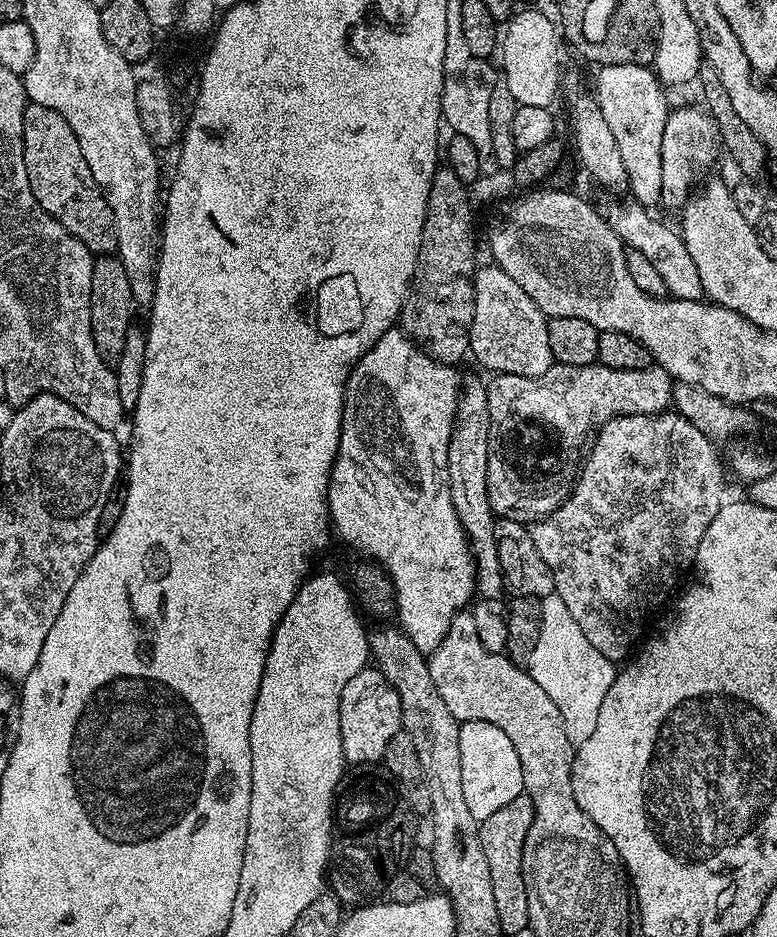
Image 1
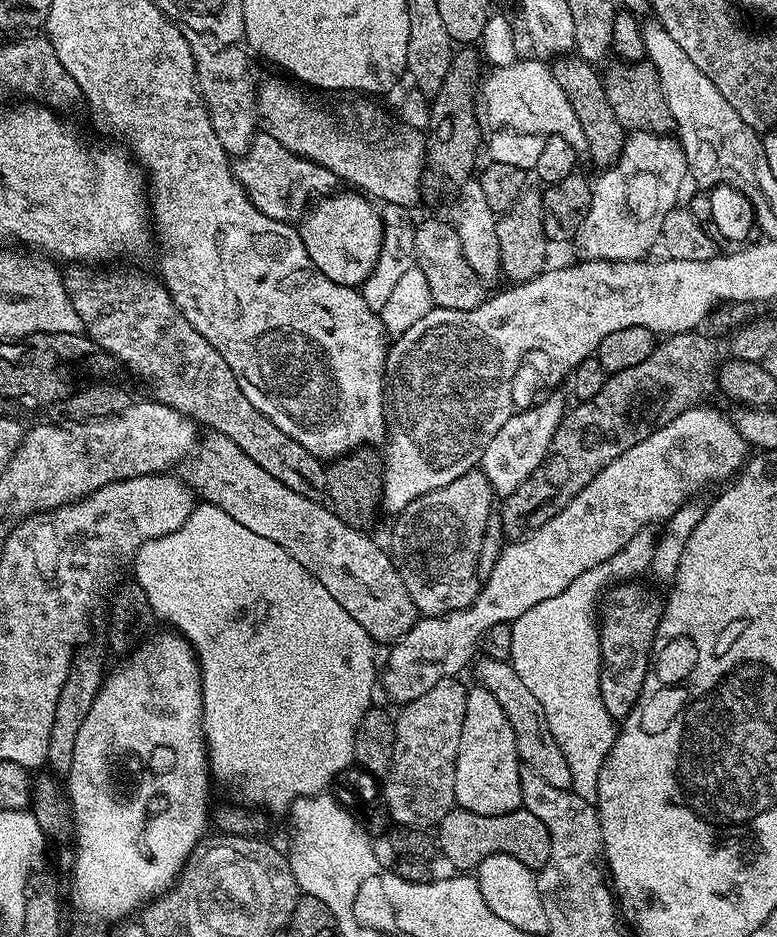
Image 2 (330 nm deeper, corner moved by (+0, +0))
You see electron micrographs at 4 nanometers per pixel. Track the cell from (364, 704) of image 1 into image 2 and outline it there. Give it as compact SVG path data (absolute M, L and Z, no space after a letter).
M697 406L678 414L674 422L654 430L654 434L647 436L638 446L630 446L626 454L614 458L610 466L606 466L566 506L566 510L558 510L550 522L532 528L523 538L513 539L500 552L492 573L487 573L486 579L480 585L480 592L474 602L456 612L446 616L426 616L417 619L416 625L404 635L401 640L391 645L392 653L388 656L388 669L382 672L382 688L396 706L410 703L414 698L422 698L434 682L445 678L456 678L460 671L473 659L472 651L476 648L476 639L483 632L496 628L499 624L511 625L512 621L522 618L526 610L538 606L538 602L546 602L546 598L554 598L554 594L562 594L578 574L586 574L599 564L607 560L615 560L620 552L647 524L659 525L669 520L683 504L689 503L707 484L716 484L719 480L728 482L739 473L750 456L750 445L746 438L736 429L736 421L731 415L723 416L712 408Z

